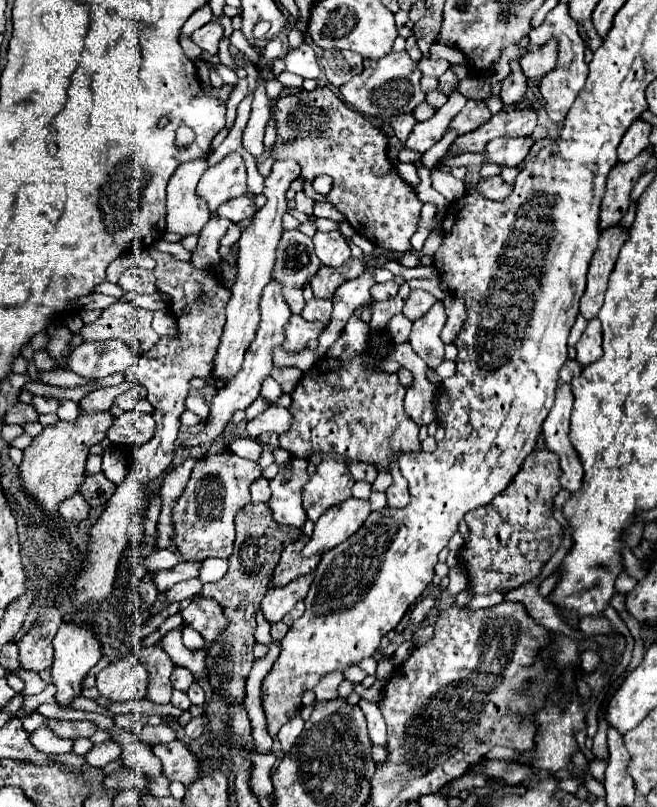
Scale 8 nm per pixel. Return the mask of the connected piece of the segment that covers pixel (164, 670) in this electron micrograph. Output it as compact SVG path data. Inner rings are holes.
M159 645L141 649L141 661L149 669L147 699L153 701L153 703L169 703L171 701L171 691L173 691L169 675L171 675L175 665L171 663L167 653Z

